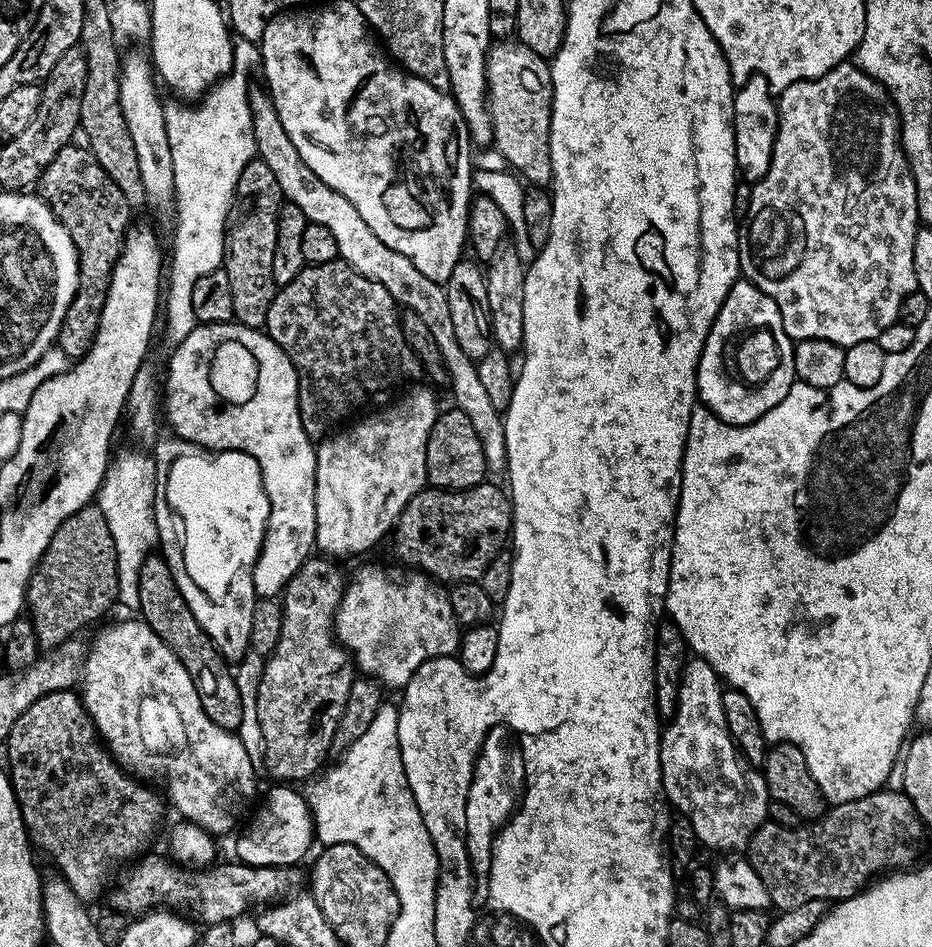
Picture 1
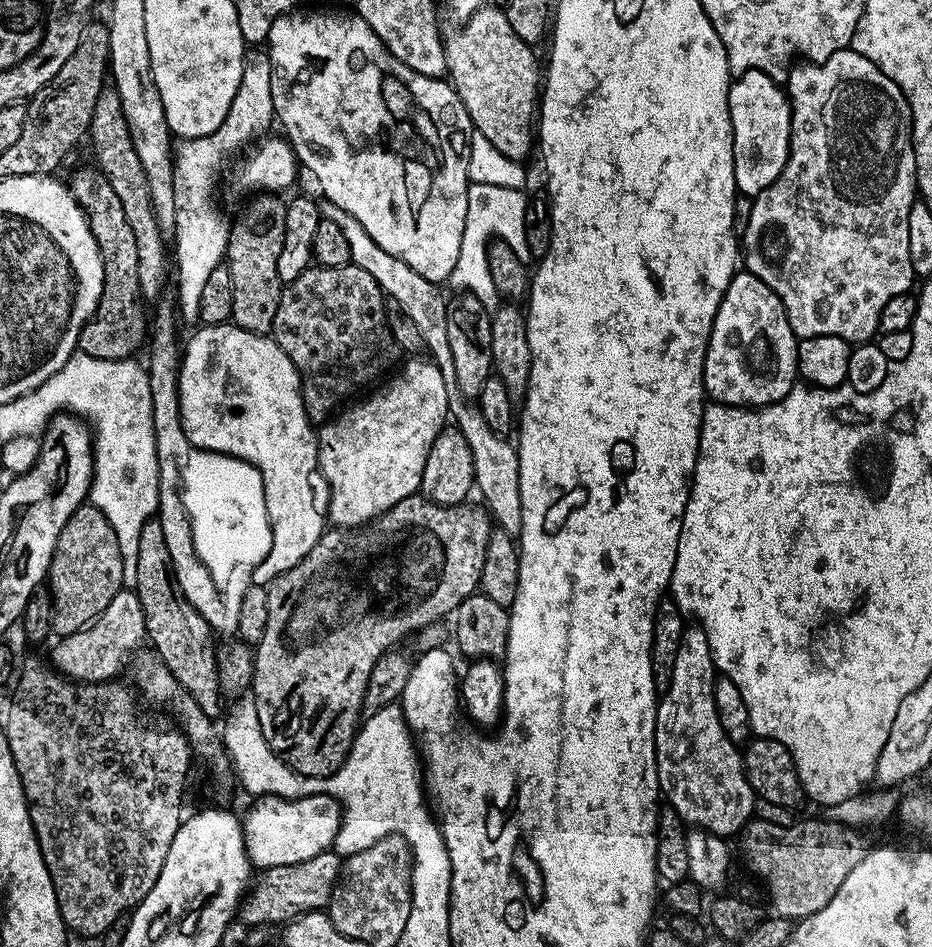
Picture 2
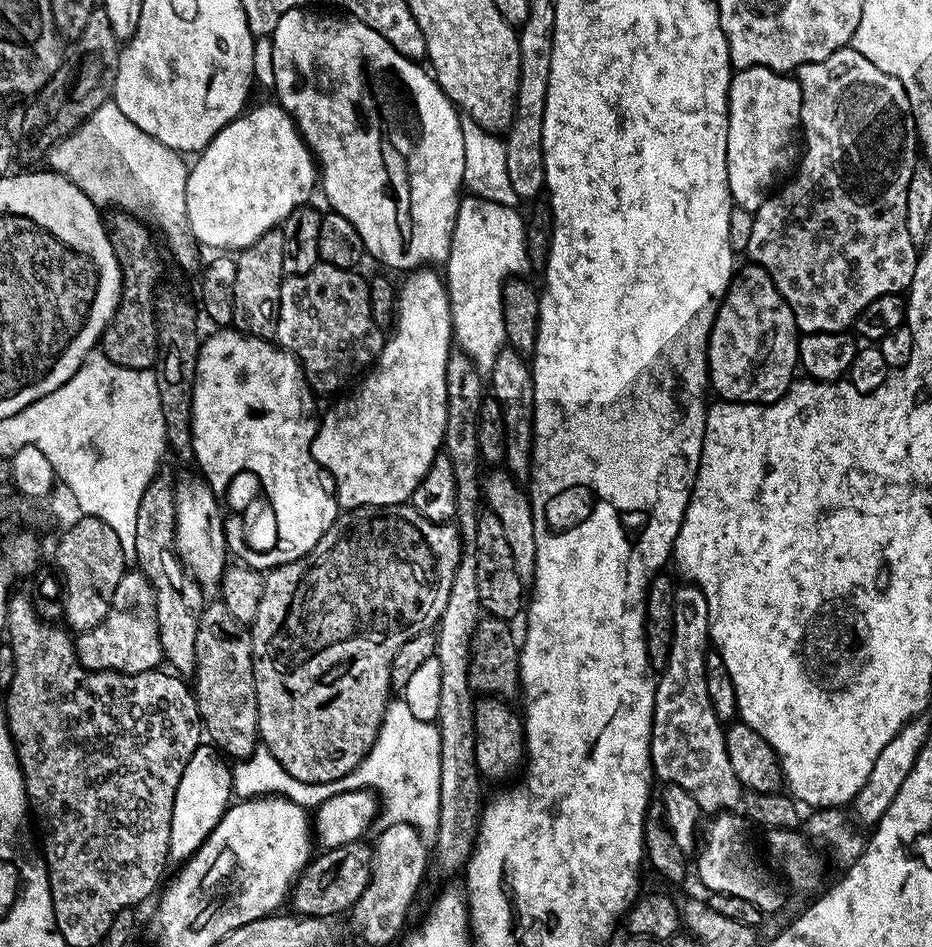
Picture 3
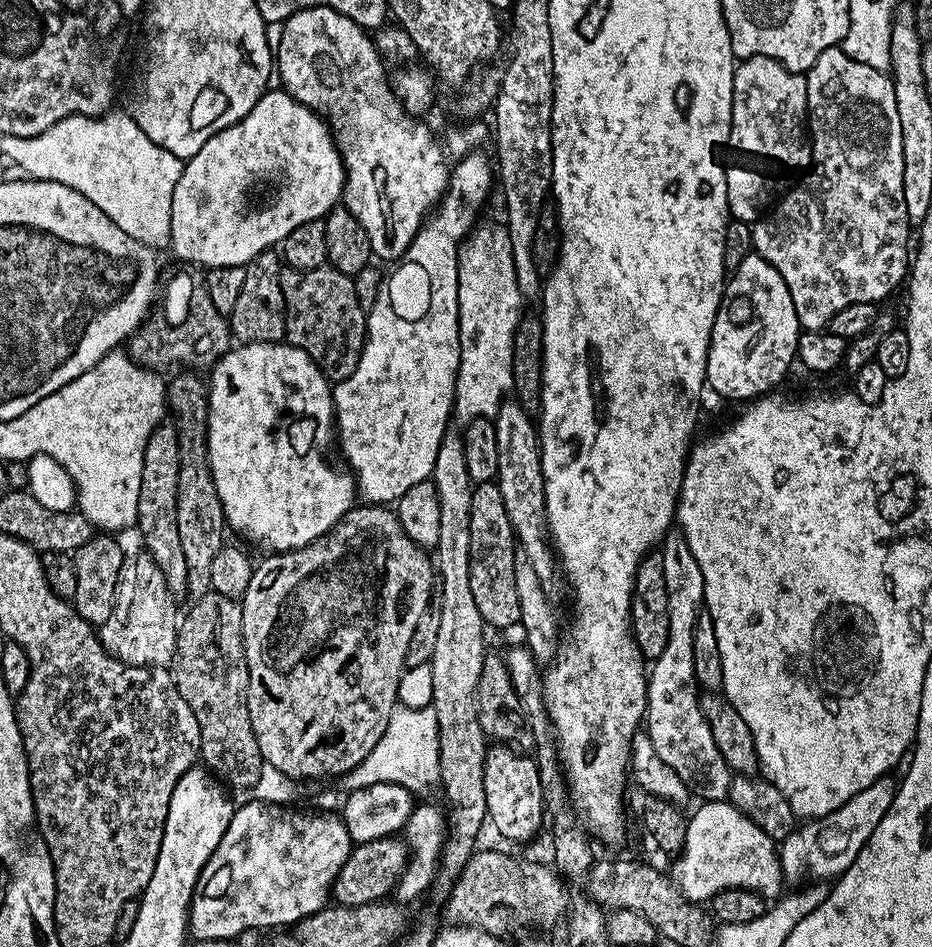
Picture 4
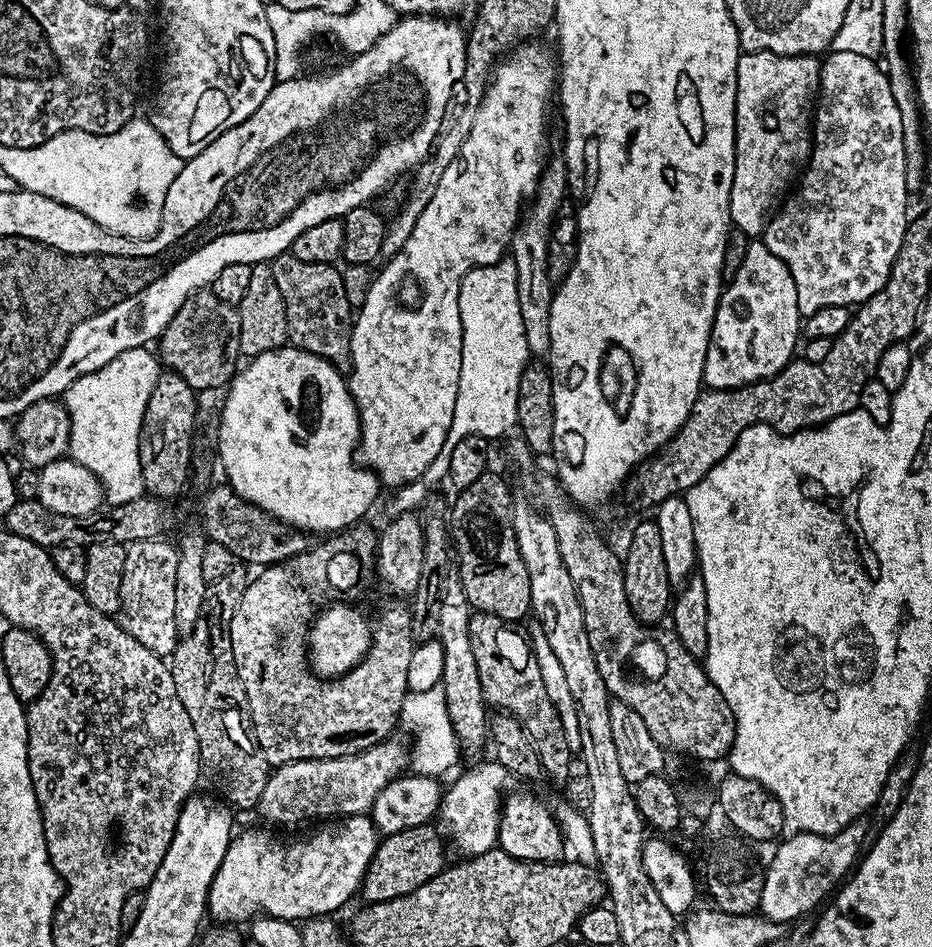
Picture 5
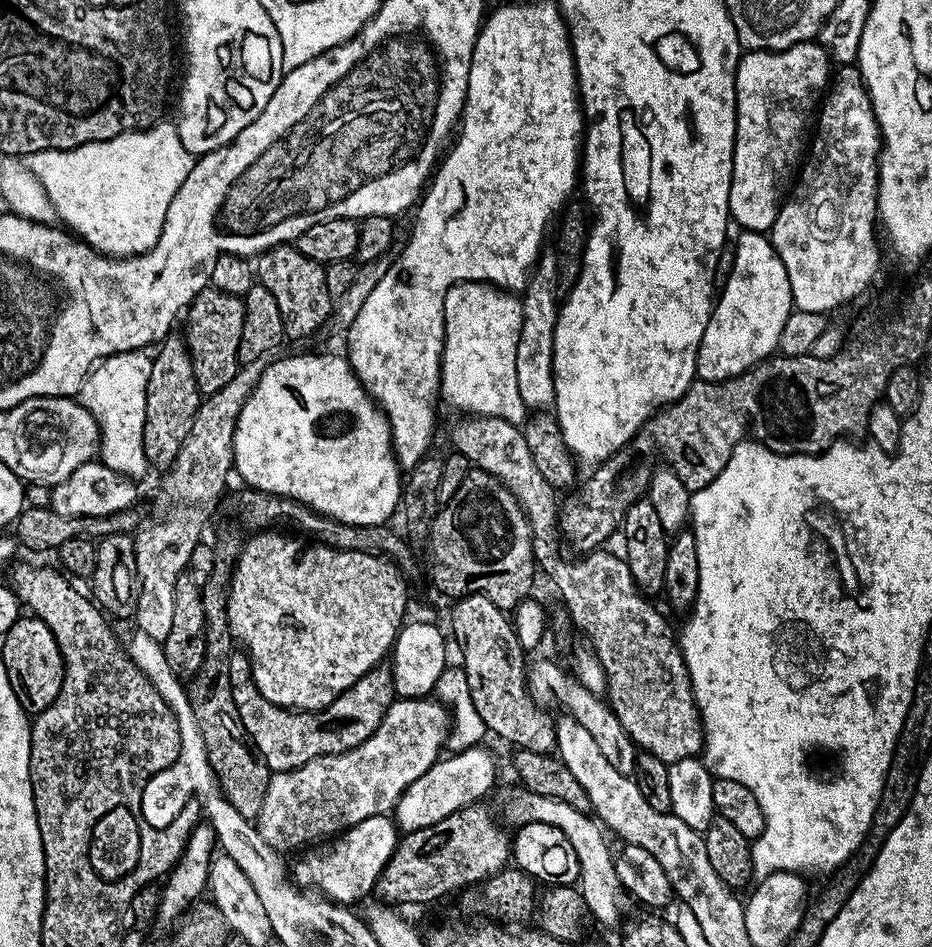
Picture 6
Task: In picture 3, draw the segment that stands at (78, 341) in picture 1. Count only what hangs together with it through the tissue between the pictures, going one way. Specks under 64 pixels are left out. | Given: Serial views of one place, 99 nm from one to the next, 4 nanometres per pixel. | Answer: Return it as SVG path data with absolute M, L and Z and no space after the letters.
M116 210L107 217L106 227L108 229L108 237L116 251L116 257L120 263L120 269L124 271L124 285L122 286L122 294L120 295L120 306L116 309L116 320L118 324L124 327L124 332L115 332L109 330L104 333L98 348L104 353L106 358L110 358L110 362L114 362L118 366L126 366L134 370L146 370L152 368L156 363L156 353L160 351L158 342L156 341L156 302L158 295L158 285L160 280L160 256L156 253L156 248L152 245L153 233L140 225L141 221L137 217Z

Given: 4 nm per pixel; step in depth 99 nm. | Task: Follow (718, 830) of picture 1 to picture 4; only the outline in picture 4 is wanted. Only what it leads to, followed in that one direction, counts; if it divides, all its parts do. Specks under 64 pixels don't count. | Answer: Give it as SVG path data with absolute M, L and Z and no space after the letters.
M679 527L669 528L659 549L662 558L662 570L666 577L666 598L670 598L670 638L666 641L666 650L662 650L662 658L658 658L647 673L648 677L648 710L646 713L646 731L650 742L654 742L654 750L658 758L670 766L682 778L693 797L700 796L701 801L727 800L733 772L726 766L726 758L718 750L714 742L714 734L704 717L702 689L696 682L694 674L694 630L696 617L704 608L704 579L702 569L698 566L698 558L690 554L690 546L686 542Z

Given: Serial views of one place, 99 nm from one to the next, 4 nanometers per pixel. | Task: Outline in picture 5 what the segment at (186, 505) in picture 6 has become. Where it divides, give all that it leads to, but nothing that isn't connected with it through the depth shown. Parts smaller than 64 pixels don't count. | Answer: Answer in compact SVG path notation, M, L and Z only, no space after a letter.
M157 538L134 542L126 547L126 570L122 578L122 602L118 613L118 623L125 628L146 650L162 658L171 657L182 637L178 634L178 622L174 620L174 586L178 578L178 548L175 543L167 544L167 539Z

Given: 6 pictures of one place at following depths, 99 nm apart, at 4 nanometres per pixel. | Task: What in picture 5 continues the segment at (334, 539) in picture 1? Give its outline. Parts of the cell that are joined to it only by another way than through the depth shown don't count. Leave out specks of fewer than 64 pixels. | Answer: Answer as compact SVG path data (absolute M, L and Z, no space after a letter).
M540 42L519 44L492 69L492 79L489 80L481 105L478 106L470 134L462 143L453 162L443 171L437 190L434 191L434 198L427 203L426 210L423 210L418 222L415 223L414 232L402 246L401 252L389 259L381 272L375 273L370 286L370 294L366 294L366 302L355 313L352 322L352 341L350 342L352 358L346 379L348 392L352 396L352 401L356 403L356 409L360 415L358 460L363 467L376 475L376 479L380 481L381 485L388 487L389 484L392 488L400 488L403 484L415 485L426 470L426 466L430 466L430 462L434 462L434 458L438 458L438 450L442 450L442 442L446 442L446 434L450 430L450 422L454 418L454 398L458 398L458 374L462 370L462 334L460 333L460 311L458 310L460 279L471 268L477 268L483 264L493 264L502 259L512 243L512 231L515 230L516 223L520 221L522 205L526 198L531 198L536 193L536 184L540 180L540 174L546 163L544 119L548 116L548 107L554 104L554 93L558 88L557 57L554 55L553 49L551 52L546 45L536 43Z

